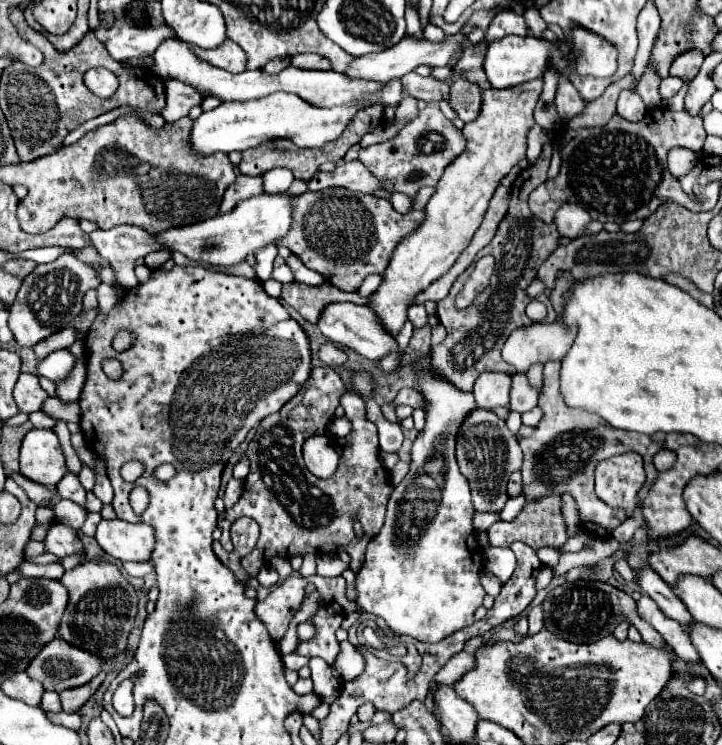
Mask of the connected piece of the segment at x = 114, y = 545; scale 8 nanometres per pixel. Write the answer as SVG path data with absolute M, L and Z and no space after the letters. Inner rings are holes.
M102 519L96 529L96 541L114 559L148 561L154 549L154 529L146 523Z

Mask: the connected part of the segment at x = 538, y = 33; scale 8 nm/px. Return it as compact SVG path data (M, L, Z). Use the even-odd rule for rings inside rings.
M528 7L528 9L524 11L524 19L526 19L528 29L534 33L534 37L542 37L542 31L546 29L546 23L544 23L544 19L540 17L538 9L536 9L536 7Z

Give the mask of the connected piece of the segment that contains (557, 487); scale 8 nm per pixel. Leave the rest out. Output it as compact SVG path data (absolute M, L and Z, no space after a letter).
M548 361L544 365L544 385L538 397L538 407L544 411L536 431L530 437L520 439L520 447L524 451L524 463L522 463L522 485L524 485L524 499L540 499L548 497L552 493L570 493L578 509L582 513L583 528L589 534L596 537L612 537L612 531L626 519L626 513L622 509L612 509L610 505L604 505L594 493L594 467L618 453L636 451L644 457L644 463L648 467L648 479L644 489L640 491L640 499L646 497L648 489L654 485L658 477L658 469L652 463L652 457L662 449L662 443L652 441L652 437L644 433L628 433L622 429L612 429L608 421L604 421L596 413L588 413L582 409L568 407L562 401L560 395L560 383L558 383L558 361Z

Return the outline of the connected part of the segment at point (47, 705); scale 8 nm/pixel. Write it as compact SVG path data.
M50 691L44 693L44 697L42 697L42 701L40 701L40 707L46 709L46 711L50 711L50 713L62 711L62 707L60 707L60 697L58 697L56 693L50 693Z

